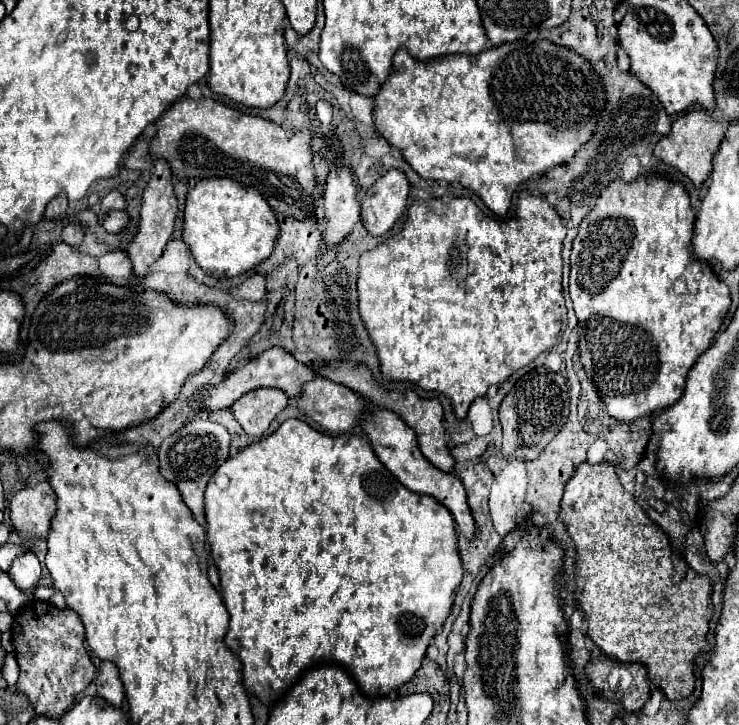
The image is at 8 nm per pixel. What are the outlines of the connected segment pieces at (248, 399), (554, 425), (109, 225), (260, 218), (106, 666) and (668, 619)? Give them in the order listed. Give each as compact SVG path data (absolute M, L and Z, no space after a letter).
M257 388L239 398L231 412L241 428L251 436L263 436L271 420L287 406L289 396L279 388Z
M543 354L537 360L523 366L523 370L515 372L515 378L517 380L515 380L513 390L501 400L501 406L499 406L499 420L501 420L501 426L503 426L503 456L507 460L509 458L533 460L547 446L547 442L563 428L563 424L567 420L567 414L569 414L569 386L567 386L565 378L561 374L549 372L543 366Z
M111 210L104 214L103 227L111 234L122 230L129 222L129 215L126 211Z
M201 178L187 192L181 240L207 274L239 276L255 268L273 252L277 236L279 226L273 210L251 186L243 186L229 178Z
M109 660L101 662L95 684L97 684L97 696L101 696L103 700L107 700L113 706L121 706L121 702L125 698L125 688L119 678L119 670L113 662L109 662Z
M611 462L579 464L577 474L565 486L561 502L561 520L577 546L575 596L589 624L589 638L607 656L613 656L621 662L645 664L649 670L649 678L657 688L665 692L669 700L689 696L695 686L693 660L699 652L707 648L705 636L709 628L709 618L713 616L713 586L709 576L693 572L685 558L671 548L667 534L655 522L651 522L647 512L635 502L635 498L623 490Z

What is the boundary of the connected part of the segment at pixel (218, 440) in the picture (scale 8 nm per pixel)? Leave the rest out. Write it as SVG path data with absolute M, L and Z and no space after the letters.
M191 420L175 434L167 436L163 444L159 446L159 470L169 480L175 482L185 504L193 512L193 516L203 514L203 494L205 486L211 478L211 474L229 458L229 444L231 436L229 432L213 422L213 420Z

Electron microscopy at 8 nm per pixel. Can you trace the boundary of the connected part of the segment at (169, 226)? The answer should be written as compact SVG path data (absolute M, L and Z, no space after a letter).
M157 160L155 172L143 192L143 206L141 206L141 220L139 220L139 232L129 244L129 258L133 262L133 270L137 276L143 276L151 264L157 262L157 258L163 254L167 240L173 234L177 218L177 198L173 194L173 184L171 184L171 168L163 164L163 160Z

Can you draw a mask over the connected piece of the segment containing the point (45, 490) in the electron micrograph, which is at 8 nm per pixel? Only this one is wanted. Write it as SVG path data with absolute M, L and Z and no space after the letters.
M49 482L23 488L11 498L9 510L13 530L25 542L41 540L51 528L51 518L55 514L55 492L49 488Z

